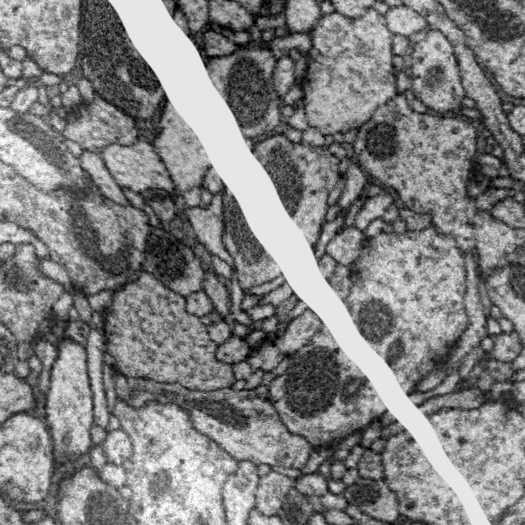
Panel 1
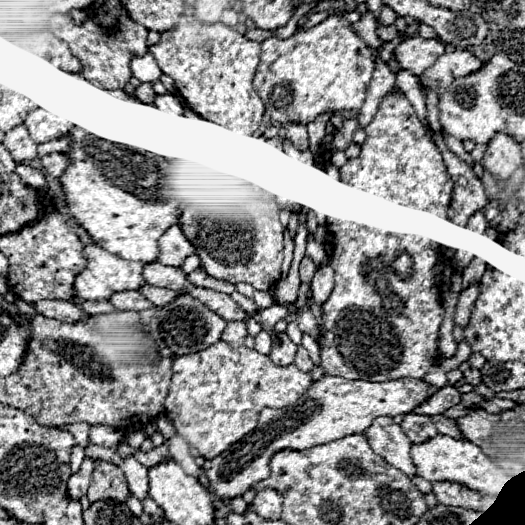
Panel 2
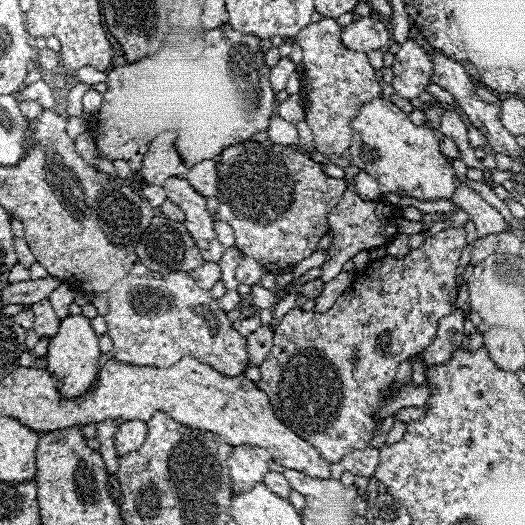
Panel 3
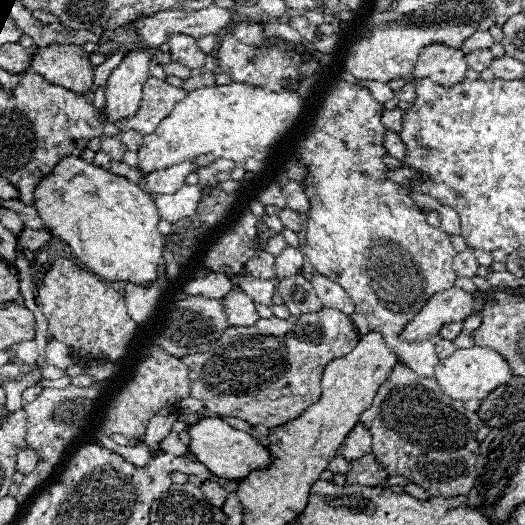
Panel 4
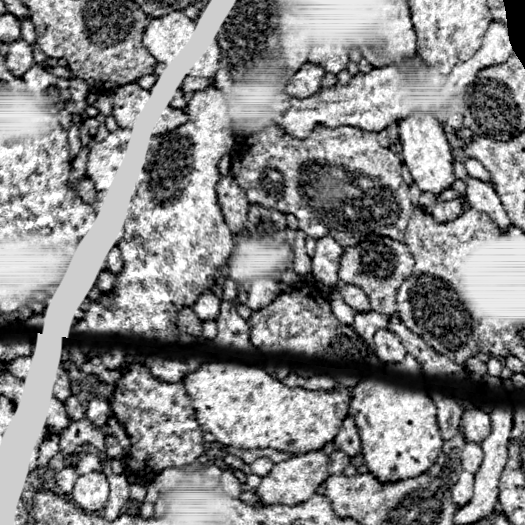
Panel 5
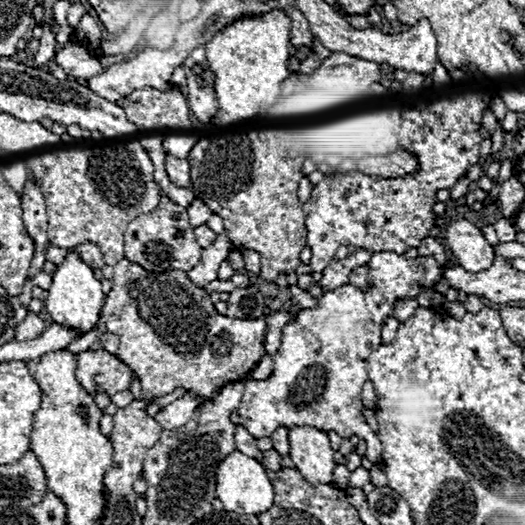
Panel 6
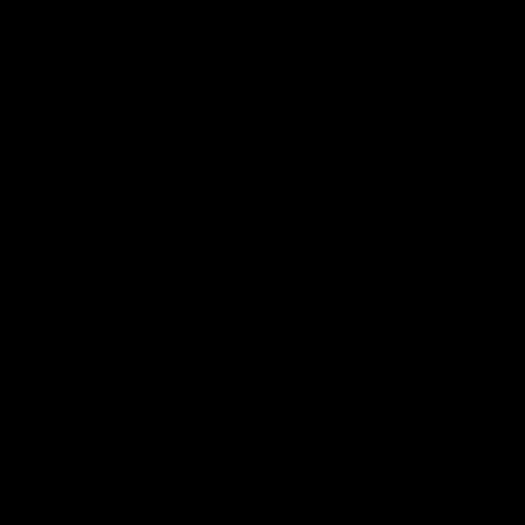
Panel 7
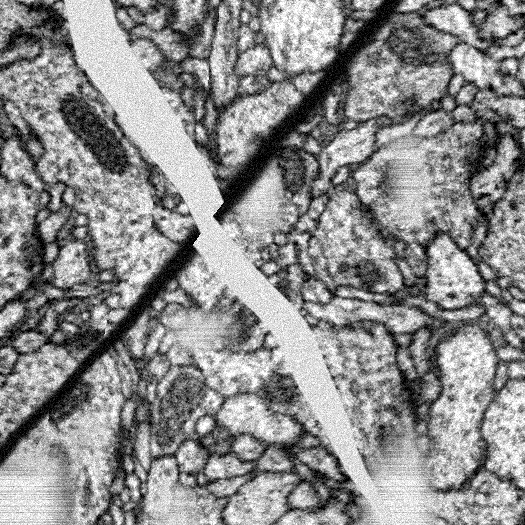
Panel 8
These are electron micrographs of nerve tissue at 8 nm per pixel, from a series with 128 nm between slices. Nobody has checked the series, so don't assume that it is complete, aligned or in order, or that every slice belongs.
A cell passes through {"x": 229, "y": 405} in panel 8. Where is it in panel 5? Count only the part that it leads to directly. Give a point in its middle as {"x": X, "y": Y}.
{"x": 307, "y": 80}

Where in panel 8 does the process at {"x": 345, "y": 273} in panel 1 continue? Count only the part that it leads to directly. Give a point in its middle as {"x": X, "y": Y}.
{"x": 134, "y": 232}

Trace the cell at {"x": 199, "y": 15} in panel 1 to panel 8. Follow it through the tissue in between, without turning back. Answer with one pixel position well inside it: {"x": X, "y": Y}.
{"x": 365, "y": 0}

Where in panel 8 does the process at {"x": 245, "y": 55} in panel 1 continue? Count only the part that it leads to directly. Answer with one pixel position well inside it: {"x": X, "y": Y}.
{"x": 299, "y": 20}

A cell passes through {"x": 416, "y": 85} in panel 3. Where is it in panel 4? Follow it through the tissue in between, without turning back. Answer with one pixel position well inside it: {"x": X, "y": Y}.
{"x": 186, "y": 50}

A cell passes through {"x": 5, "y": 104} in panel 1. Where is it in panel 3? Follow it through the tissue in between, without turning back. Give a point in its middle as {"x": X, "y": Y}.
{"x": 42, "y": 94}

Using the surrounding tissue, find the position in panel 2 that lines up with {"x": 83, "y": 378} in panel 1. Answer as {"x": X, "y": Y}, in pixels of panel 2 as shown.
{"x": 194, "y": 492}

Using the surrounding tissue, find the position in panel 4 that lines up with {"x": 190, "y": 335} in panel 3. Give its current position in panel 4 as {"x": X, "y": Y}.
{"x": 298, "y": 359}

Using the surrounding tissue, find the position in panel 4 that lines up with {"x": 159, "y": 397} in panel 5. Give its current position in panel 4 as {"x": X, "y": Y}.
{"x": 286, "y": 79}

